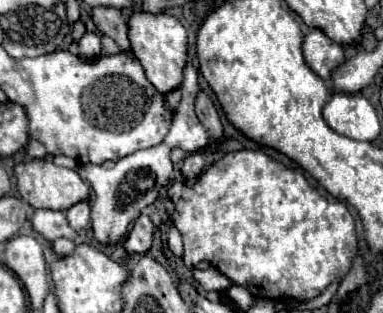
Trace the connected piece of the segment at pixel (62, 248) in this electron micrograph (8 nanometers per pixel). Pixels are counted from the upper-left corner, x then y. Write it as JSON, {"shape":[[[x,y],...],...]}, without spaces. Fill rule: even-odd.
{"shape":[[[57,239],[57,241],[53,243],[53,251],[55,251],[59,257],[71,255],[73,249],[75,249],[75,243],[73,243],[71,239]]]}

